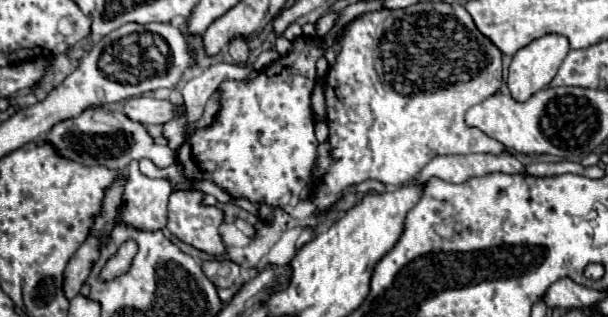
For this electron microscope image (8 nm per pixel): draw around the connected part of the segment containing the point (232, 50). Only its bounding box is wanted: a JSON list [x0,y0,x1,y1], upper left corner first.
[228,37,248,63]

